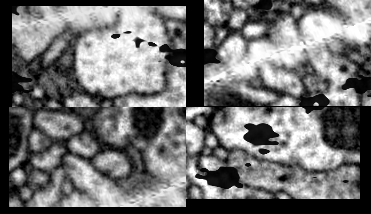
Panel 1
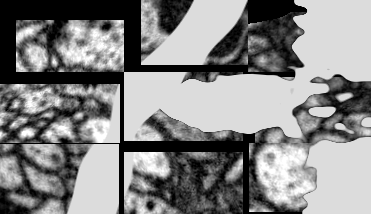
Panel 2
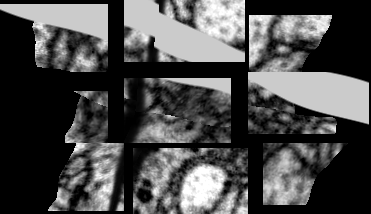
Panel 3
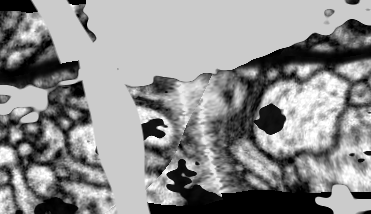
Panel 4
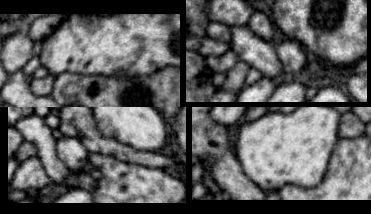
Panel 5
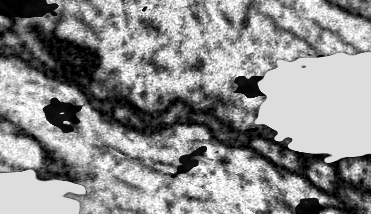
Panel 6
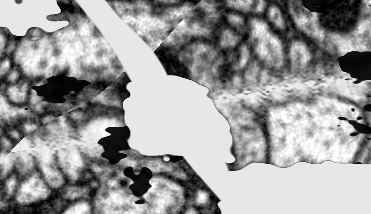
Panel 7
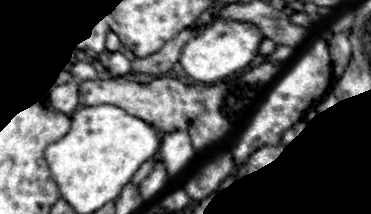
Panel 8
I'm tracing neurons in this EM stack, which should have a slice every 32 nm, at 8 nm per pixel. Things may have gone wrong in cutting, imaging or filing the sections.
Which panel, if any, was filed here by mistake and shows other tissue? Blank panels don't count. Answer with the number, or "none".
6

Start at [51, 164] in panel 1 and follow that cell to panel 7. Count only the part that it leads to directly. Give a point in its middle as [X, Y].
[226, 39]

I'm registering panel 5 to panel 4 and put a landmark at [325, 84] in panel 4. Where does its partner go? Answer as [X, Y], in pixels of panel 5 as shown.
[313, 115]

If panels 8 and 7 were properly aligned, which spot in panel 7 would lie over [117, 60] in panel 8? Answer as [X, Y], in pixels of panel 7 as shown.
[204, 201]

